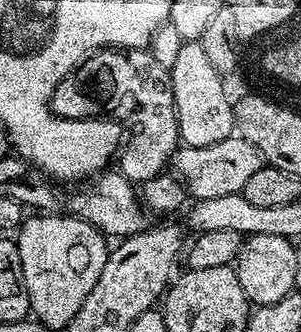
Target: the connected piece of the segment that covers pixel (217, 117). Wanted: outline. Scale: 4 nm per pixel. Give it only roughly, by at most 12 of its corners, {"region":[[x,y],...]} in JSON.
{"region":[[184,41],[169,72],[179,140],[232,137],[232,99],[205,56]]}

